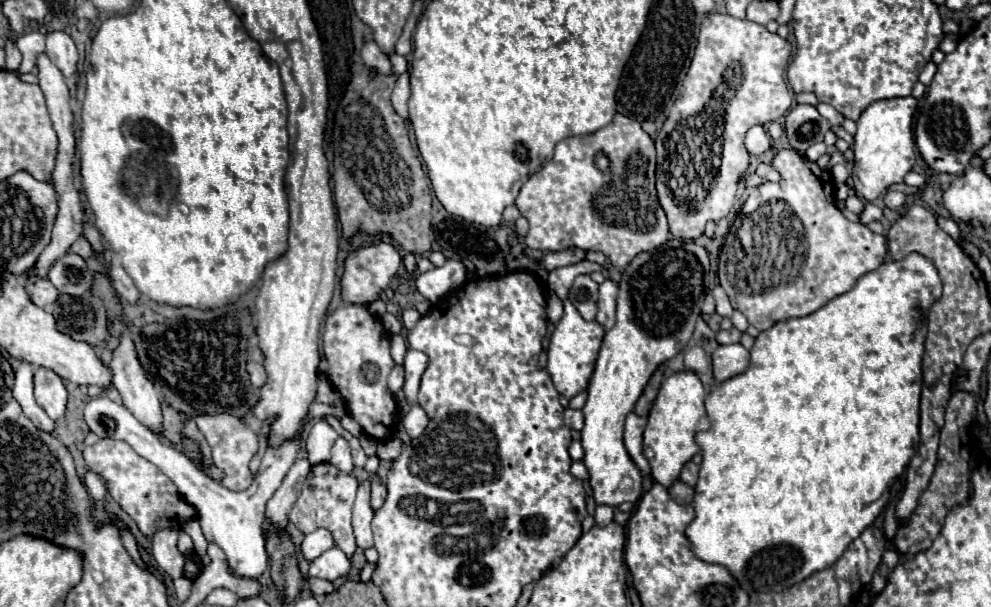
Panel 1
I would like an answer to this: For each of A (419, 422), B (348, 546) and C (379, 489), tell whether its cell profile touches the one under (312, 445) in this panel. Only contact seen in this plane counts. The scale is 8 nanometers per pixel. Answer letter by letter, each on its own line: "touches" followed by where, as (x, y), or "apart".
A: apart
B: touches (320, 463)
C: apart

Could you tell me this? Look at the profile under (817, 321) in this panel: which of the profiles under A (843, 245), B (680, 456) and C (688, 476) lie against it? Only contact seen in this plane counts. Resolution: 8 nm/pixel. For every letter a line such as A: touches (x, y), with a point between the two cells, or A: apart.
A: touches (822, 305)
B: touches (708, 420)
C: touches (698, 476)

